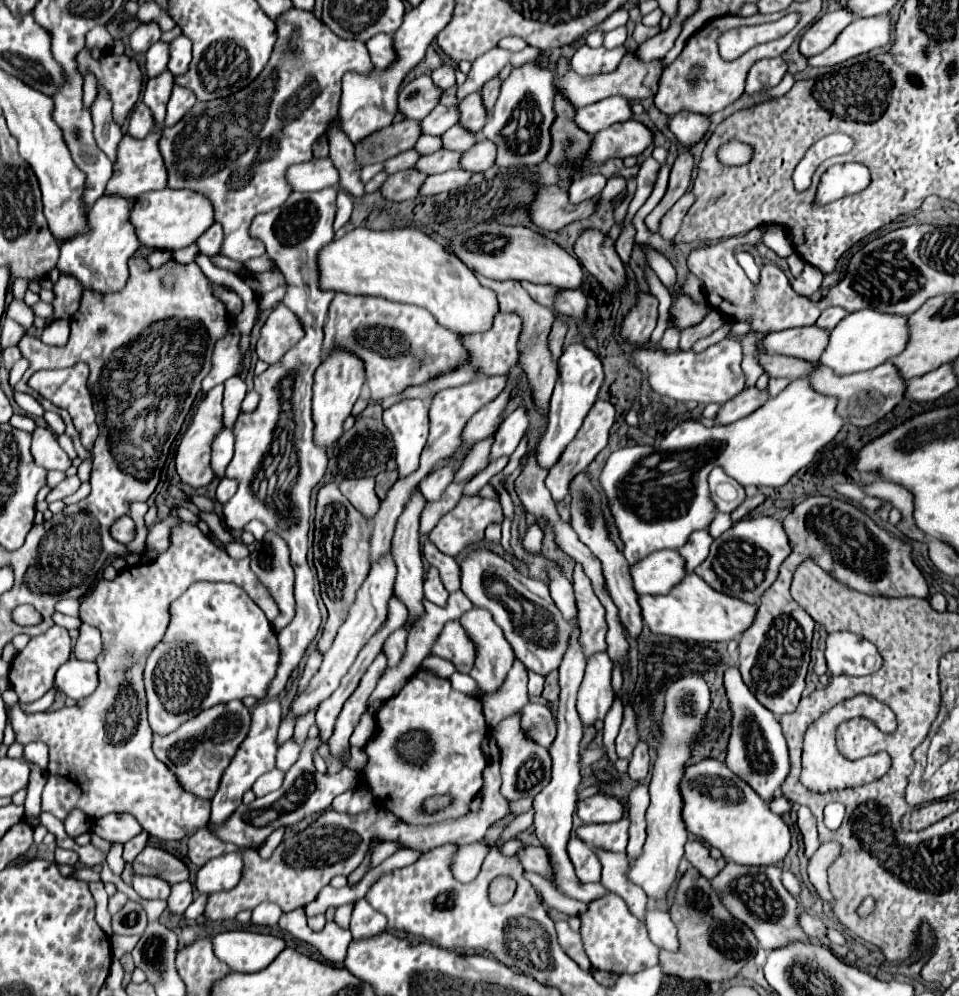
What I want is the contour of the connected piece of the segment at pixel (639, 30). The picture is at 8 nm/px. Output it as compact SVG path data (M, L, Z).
M638 24L636 28L634 28L634 40L640 44L640 42L644 42L644 40L648 40L648 38L652 38L654 34L658 34L658 28L648 28L648 26L644 26L644 24Z

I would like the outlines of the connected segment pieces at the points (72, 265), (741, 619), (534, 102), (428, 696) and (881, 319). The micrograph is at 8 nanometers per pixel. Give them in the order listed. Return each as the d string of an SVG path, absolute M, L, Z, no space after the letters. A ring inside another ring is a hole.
M102 196L88 212L90 232L84 236L76 236L72 240L66 240L60 246L60 258L58 258L58 272L76 278L82 288L108 294L118 292L128 280L128 258L138 250L140 242L134 234L134 226L128 222L132 202L118 196Z
M686 574L686 578L664 596L638 596L638 602L642 608L642 620L654 634L696 642L728 642L740 638L740 634L754 622L758 608L716 592L696 574Z
M524 64L514 68L502 82L498 102L492 110L492 118L482 128L482 136L496 144L498 166L536 166L546 160L550 152L550 122L554 122L554 74L536 64Z
M420 668L400 694L386 700L376 712L376 726L378 732L374 740L364 748L368 764L362 772L362 780L388 812L408 824L436 824L468 814L468 804L480 792L482 770L488 764L482 752L482 740L490 728L486 726L480 698L456 692L450 680ZM408 732L422 732L428 738L428 754L420 762L410 760L406 752L398 750L400 738ZM434 794L452 794L452 802L434 814L426 814L422 804Z
M876 310L850 312L834 330L830 330L828 346L820 356L820 362L832 368L836 374L854 374L862 370L872 370L894 356L898 356L908 342L908 318L882 314Z

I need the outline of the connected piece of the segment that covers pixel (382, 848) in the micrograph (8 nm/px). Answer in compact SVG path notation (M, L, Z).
M390 840L376 844L376 848L374 848L374 852L372 852L372 866L380 866L388 856L392 856L394 852L398 852L400 848L402 848L402 844L390 842Z

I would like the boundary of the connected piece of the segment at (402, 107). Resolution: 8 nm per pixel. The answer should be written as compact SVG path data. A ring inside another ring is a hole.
M418 76L398 92L398 112L406 120L422 120L438 104L442 90L430 76Z

